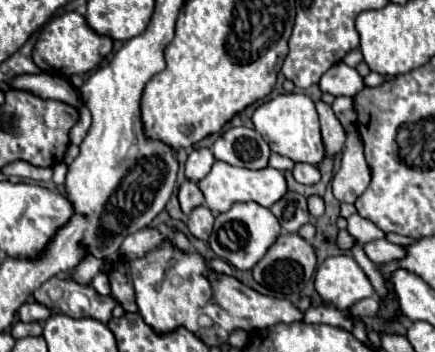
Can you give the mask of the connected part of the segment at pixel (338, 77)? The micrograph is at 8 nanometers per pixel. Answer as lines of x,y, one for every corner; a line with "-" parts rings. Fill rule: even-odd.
338,62
322,76
320,88
322,92
330,92
334,96
356,96
364,88
364,78
358,74
356,68

